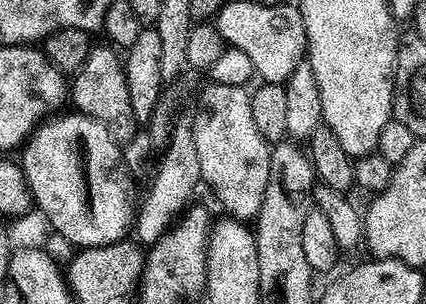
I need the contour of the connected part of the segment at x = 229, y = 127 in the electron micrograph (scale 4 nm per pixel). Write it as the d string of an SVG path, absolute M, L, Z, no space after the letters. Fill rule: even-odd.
M210 84L202 93L198 96L198 105L194 108L194 120L190 124L192 138L195 139L197 157L200 158L200 174L201 183L203 185L210 184L210 188L214 191L214 196L227 208L229 215L233 219L241 220L243 222L250 222L257 217L260 206L264 202L264 190L268 186L268 170L270 169L270 149L271 145L265 140L260 134L260 130L257 129L257 124L254 121L254 116L252 112L252 106L250 105L250 95L249 91L242 88L237 88L234 84Z

